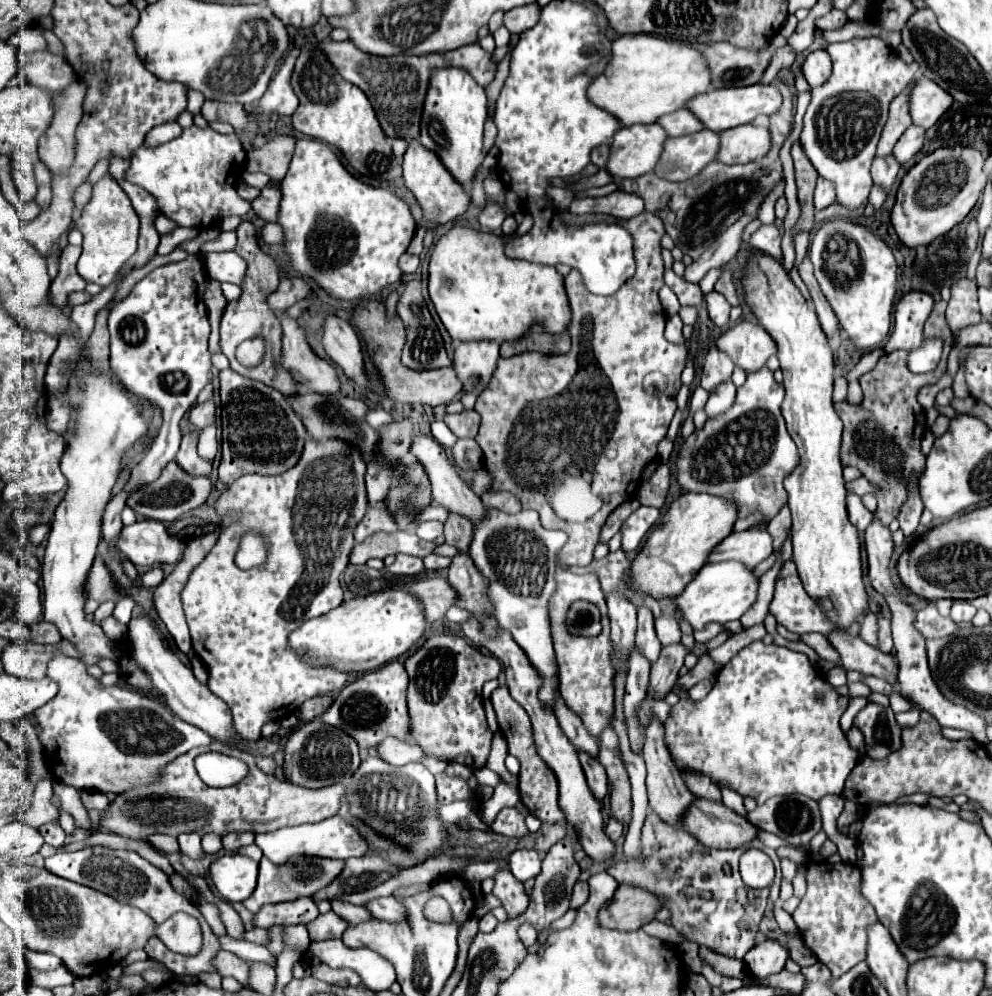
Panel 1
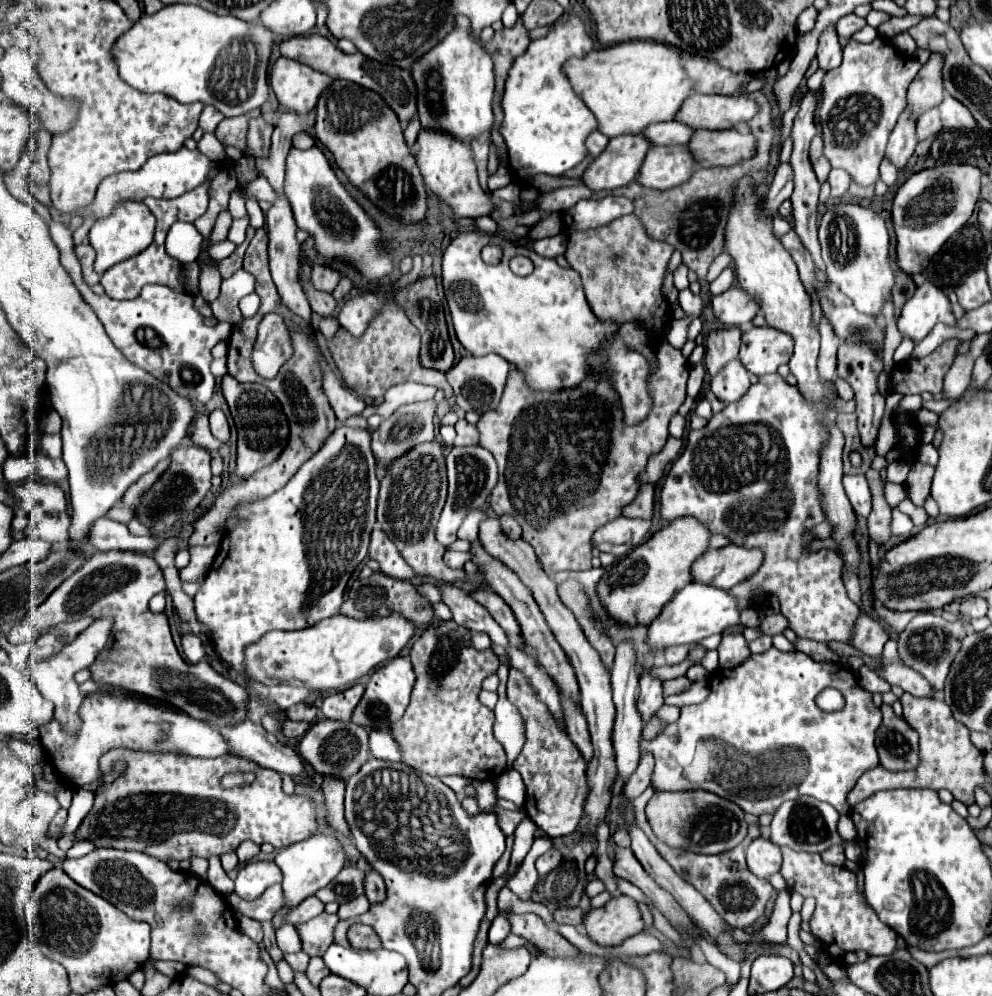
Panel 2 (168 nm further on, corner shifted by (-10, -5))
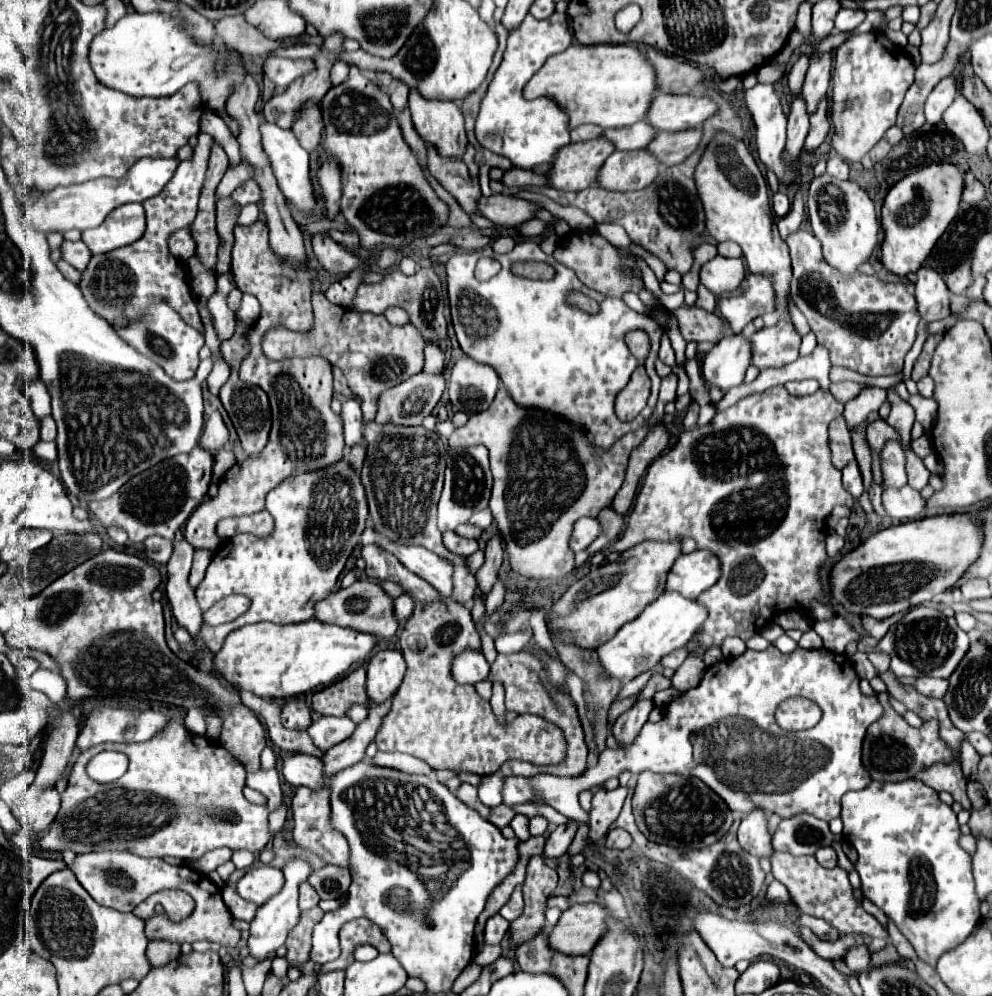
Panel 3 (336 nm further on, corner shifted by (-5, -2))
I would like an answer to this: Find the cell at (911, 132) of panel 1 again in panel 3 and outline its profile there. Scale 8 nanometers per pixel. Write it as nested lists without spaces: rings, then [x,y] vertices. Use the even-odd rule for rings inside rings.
[[[949,75],[945,77],[943,81],[939,81],[935,85],[935,89],[931,91],[931,95],[927,97],[927,103],[925,103],[925,117],[927,117],[927,123],[935,125],[941,121],[945,109],[951,105],[951,101],[955,99],[959,91],[959,79],[957,75]]]

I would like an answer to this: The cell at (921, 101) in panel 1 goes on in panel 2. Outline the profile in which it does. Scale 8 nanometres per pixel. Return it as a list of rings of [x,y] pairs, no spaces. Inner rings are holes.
[[[948,94],[938,104],[938,108],[940,108],[940,120],[944,128],[974,128],[976,126],[976,120],[968,112],[968,108]]]

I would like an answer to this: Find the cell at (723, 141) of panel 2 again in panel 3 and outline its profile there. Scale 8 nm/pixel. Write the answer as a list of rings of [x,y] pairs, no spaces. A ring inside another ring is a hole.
[[[687,129],[687,131],[677,131],[677,133],[667,133],[659,131],[655,135],[655,141],[647,145],[649,153],[655,153],[659,157],[659,163],[663,165],[679,165],[685,157],[689,157],[701,139],[699,129]]]

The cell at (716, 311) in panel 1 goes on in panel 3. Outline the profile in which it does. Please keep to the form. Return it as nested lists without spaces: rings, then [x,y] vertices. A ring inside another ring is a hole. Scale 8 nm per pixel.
[[[749,273],[743,287],[723,293],[719,297],[719,311],[723,319],[731,325],[733,333],[741,333],[741,329],[751,323],[757,315],[775,311],[775,289],[771,285],[771,277],[759,277],[759,273]]]

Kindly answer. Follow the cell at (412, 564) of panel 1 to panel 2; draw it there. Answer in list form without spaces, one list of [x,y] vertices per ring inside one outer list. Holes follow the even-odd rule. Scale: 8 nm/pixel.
[[[438,442],[416,446],[406,456],[398,458],[380,482],[378,524],[392,538],[392,542],[396,542],[400,554],[416,572],[416,576],[458,582],[464,580],[464,570],[452,570],[442,562],[444,550],[434,536],[436,522],[446,502],[446,488],[448,484],[442,446]]]

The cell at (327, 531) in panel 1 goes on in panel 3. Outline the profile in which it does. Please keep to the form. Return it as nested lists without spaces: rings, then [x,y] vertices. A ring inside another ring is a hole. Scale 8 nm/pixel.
[[[347,459],[335,463],[327,469],[315,471],[315,473],[301,473],[301,475],[285,479],[281,485],[277,485],[273,491],[269,491],[267,511],[275,519],[273,535],[267,539],[257,539],[251,533],[239,533],[239,535],[223,541],[205,573],[205,579],[197,587],[197,601],[199,601],[201,611],[207,611],[213,603],[217,603],[219,599],[223,599],[231,593],[241,593],[251,599],[249,611],[245,615],[241,615],[239,619],[235,619],[235,623],[201,627],[199,637],[205,641],[205,645],[211,651],[217,651],[223,645],[223,639],[227,637],[227,633],[231,633],[243,625],[249,625],[249,623],[259,623],[259,621],[267,619],[271,623],[287,625],[287,623],[301,623],[301,621],[313,619],[313,605],[309,605],[309,603],[311,601],[317,603],[321,599],[325,599],[335,589],[337,577],[343,571],[345,561],[351,555],[351,551],[359,545],[361,533],[363,533],[367,517],[369,517],[367,499],[365,499],[365,491],[363,491],[359,473],[351,469]]]

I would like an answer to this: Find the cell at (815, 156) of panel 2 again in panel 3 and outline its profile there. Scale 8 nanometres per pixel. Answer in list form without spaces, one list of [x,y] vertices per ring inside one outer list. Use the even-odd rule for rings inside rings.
[[[823,97],[823,101],[817,105],[815,113],[811,113],[811,129],[809,129],[809,135],[805,139],[805,149],[807,151],[815,151],[825,141],[825,137],[831,129],[827,109],[829,109],[827,107],[827,97]]]

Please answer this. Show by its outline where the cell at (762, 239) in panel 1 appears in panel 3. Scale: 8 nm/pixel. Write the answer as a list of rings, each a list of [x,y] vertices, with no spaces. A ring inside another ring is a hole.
[[[807,229],[793,233],[787,245],[793,265],[791,299],[807,317],[817,343],[827,347],[831,365],[847,367],[869,377],[901,373],[903,359],[915,341],[915,329],[921,319],[915,295],[907,285],[887,283],[865,273],[843,277],[823,261],[819,239]]]

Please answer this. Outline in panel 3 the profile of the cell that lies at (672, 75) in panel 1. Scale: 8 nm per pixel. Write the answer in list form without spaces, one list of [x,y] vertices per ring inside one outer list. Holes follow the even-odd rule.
[[[573,43],[565,51],[551,55],[545,65],[527,81],[523,87],[523,97],[535,99],[535,97],[551,97],[553,101],[559,101],[561,109],[569,115],[569,129],[581,125],[581,123],[593,123],[601,129],[609,127],[625,127],[641,121],[649,109],[649,103],[655,95],[657,83],[655,83],[655,71],[651,63],[641,55],[639,45],[579,45]]]

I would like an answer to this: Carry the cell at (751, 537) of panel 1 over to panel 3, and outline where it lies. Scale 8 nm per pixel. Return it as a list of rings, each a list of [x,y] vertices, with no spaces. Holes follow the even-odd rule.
[[[709,551],[679,555],[667,573],[665,591],[677,591],[687,599],[697,599],[705,589],[719,581],[719,561]]]

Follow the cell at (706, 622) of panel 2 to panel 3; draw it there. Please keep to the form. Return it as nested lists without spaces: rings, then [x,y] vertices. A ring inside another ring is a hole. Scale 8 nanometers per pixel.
[[[663,593],[659,599],[647,605],[643,613],[635,617],[635,621],[629,621],[615,633],[615,637],[599,645],[597,655],[603,673],[611,679],[625,683],[653,669],[661,661],[661,657],[665,657],[675,649],[685,647],[693,637],[693,633],[697,631],[697,627],[705,621],[705,617],[707,617],[707,609],[703,609],[697,601],[689,601],[679,593]]]

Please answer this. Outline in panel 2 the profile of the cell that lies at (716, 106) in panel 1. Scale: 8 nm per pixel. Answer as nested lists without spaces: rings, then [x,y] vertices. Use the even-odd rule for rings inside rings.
[[[694,94],[684,100],[676,120],[692,126],[694,130],[728,130],[736,124],[748,122],[756,116],[760,104],[746,94],[720,96],[720,94]]]

